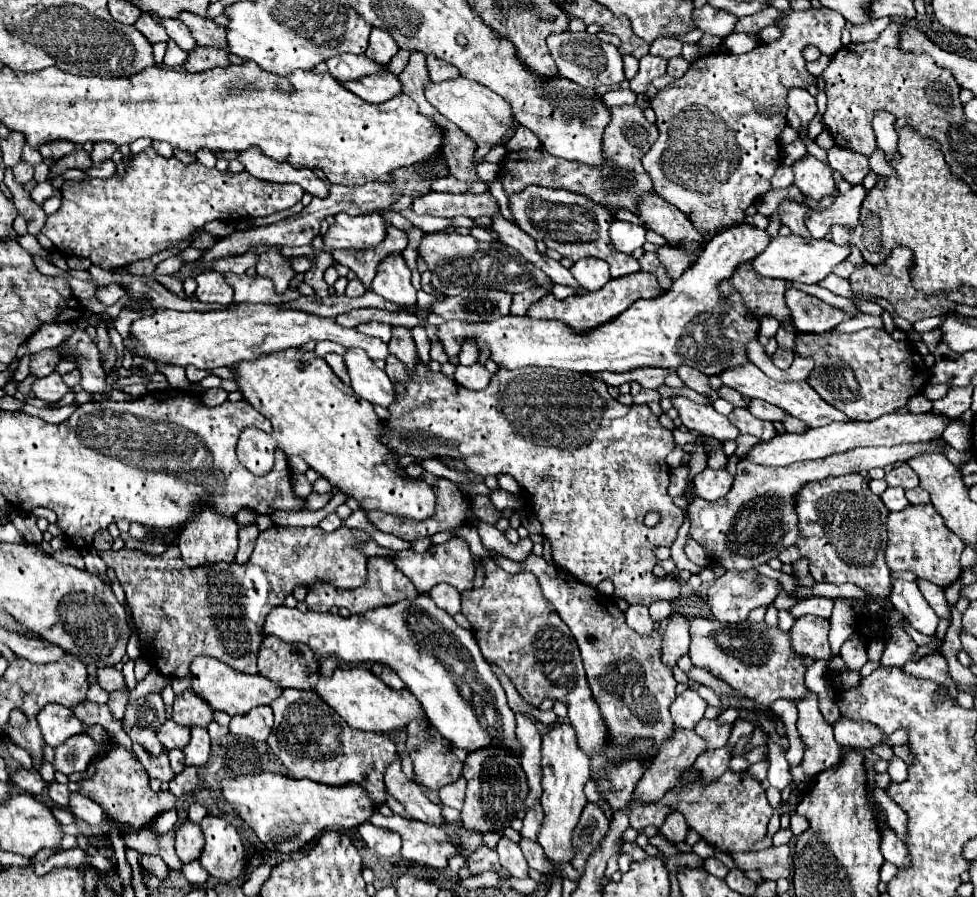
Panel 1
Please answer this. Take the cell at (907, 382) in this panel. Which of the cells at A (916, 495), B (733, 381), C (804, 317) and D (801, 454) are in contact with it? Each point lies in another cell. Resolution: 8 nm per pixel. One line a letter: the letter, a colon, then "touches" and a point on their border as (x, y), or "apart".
A: apart
B: touches (826, 401)
C: touches (814, 332)
D: touches (875, 418)

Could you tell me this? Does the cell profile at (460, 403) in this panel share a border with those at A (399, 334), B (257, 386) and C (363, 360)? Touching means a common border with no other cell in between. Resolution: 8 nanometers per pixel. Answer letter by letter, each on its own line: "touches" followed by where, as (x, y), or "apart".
A: touches (404, 364)
B: touches (384, 442)
C: touches (388, 376)

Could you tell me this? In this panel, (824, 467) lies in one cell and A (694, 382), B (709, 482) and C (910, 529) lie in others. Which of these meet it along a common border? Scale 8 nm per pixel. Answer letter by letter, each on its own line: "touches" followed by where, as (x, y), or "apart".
A: apart
B: touches (717, 498)
C: apart

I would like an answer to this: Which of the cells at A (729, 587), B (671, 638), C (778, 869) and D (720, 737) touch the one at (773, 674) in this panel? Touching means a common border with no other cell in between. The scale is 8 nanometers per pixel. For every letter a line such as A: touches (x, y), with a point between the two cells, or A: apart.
A: touches (728, 622)
B: touches (689, 635)
C: apart
D: apart

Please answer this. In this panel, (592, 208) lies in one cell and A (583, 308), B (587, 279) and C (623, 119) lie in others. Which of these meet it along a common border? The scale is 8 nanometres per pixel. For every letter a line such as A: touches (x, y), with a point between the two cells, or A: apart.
A: touches (626, 274)
B: touches (598, 258)
C: touches (566, 190)

